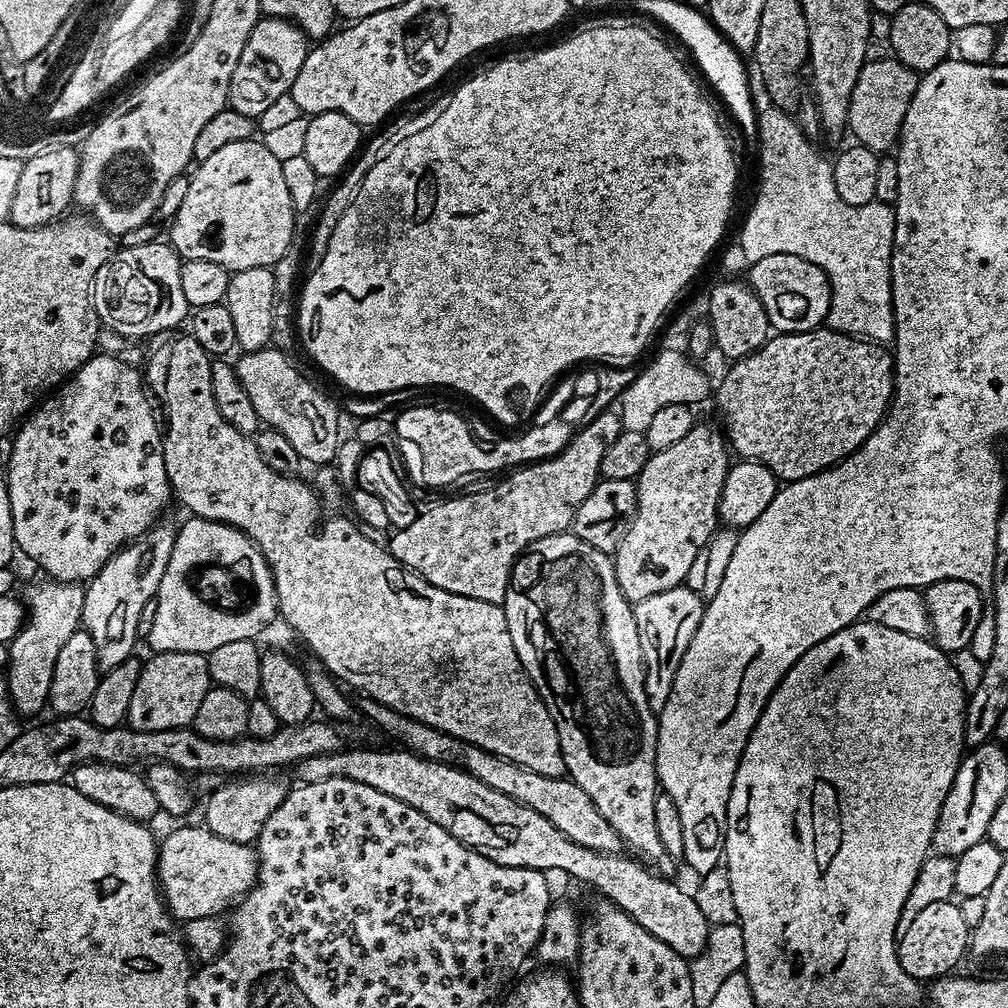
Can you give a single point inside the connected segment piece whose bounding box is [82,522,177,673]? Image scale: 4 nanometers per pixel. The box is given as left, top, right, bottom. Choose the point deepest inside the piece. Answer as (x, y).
(114, 599)

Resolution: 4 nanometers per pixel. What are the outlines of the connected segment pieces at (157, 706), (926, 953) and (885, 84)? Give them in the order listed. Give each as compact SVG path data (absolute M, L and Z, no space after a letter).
M161 652L143 665L127 714L127 723L140 732L191 725L198 702L208 693L208 661L199 652Z
M952 900L934 902L926 906L926 910L918 910L903 925L898 936L900 965L906 974L921 982L931 982L940 976L947 976L952 968L970 948L970 926L966 918L962 918L959 903Z
M869 59L860 72L848 107L847 131L856 135L853 136L855 143L864 144L877 154L884 154L888 147L891 149L897 143L900 127L906 118L906 110L916 92L917 83L917 73L899 60Z

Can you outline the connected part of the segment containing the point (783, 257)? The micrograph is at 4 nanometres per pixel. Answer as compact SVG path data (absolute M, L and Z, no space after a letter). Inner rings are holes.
M770 254L755 261L746 277L747 283L762 302L771 327L777 333L808 332L827 321L832 308L832 286L817 264L794 254Z

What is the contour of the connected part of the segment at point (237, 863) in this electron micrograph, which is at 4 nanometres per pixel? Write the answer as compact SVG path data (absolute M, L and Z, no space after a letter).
M207 826L199 827L176 828L158 844L158 887L168 911L180 922L207 916L219 917L256 884L258 861L255 851L249 845L230 842L214 834Z

